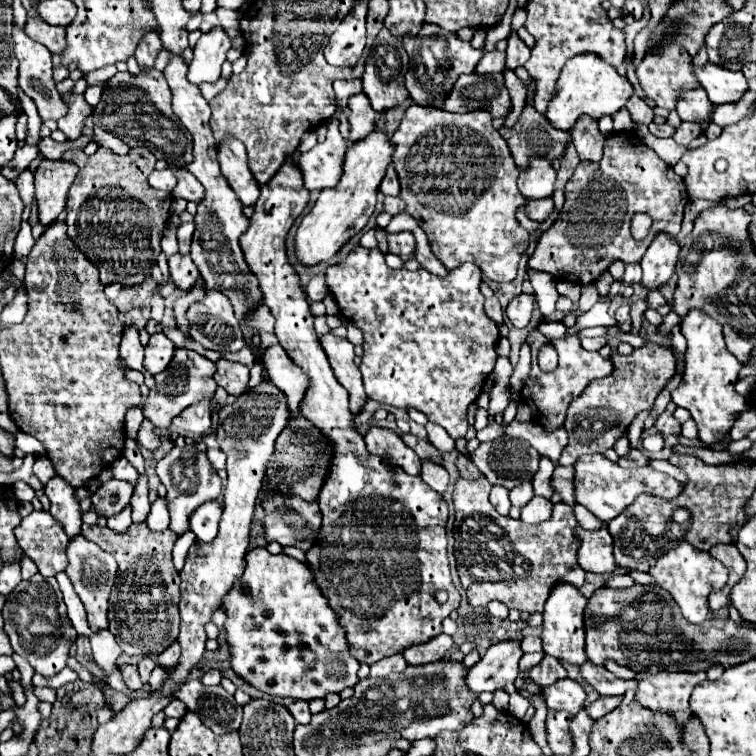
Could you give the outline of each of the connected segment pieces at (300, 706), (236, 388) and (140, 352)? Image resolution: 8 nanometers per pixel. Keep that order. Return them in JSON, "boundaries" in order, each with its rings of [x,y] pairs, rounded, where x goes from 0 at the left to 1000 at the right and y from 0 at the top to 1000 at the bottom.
{"boundaries":[[[[392,926],[389,931],[384,931],[381,934],[381,939],[386,942],[386,947],[389,947],[389,952],[394,955],[394,958],[407,958],[410,955],[410,939],[407,939],[407,929],[397,929],[397,926]]],[[[291,474],[286,479],[286,495],[283,503],[288,511],[294,511],[304,524],[320,524],[328,516],[328,503],[331,492],[328,484],[317,479],[304,479]]],[[[167,431],[164,442],[161,442],[161,455],[159,455],[159,471],[167,476],[167,481],[175,489],[185,489],[190,495],[190,505],[198,516],[204,516],[204,500],[190,489],[188,476],[190,476],[190,460],[185,455],[185,442],[183,442],[183,431]]]]}

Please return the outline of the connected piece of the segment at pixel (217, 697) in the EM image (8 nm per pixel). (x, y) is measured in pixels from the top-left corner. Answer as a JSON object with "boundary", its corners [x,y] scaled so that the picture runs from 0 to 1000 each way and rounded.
{"boundary":[[[262,894],[243,902],[233,915],[246,937],[265,947],[265,952],[286,971],[299,971],[317,963],[320,934],[291,905],[270,907]]]}

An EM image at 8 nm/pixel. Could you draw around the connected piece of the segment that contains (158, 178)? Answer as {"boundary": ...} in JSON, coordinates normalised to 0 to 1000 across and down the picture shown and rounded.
{"boundary":[[[220,222],[220,225],[204,225],[198,233],[196,233],[196,243],[206,251],[217,251],[217,254],[225,254],[230,246],[233,246],[233,235],[230,230]]]}

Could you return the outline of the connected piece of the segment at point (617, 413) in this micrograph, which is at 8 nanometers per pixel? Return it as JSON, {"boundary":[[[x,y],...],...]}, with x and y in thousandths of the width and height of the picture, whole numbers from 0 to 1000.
{"boundary":[[[854,452],[849,460],[839,463],[839,468],[833,468],[833,471],[812,468],[810,481],[812,481],[812,492],[804,500],[786,503],[772,516],[772,521],[754,534],[754,540],[767,540],[759,545],[770,545],[770,540],[786,540],[786,571],[775,571],[772,563],[765,561],[765,556],[759,550],[751,553],[754,585],[741,603],[741,611],[738,611],[741,616],[757,616],[762,611],[762,606],[770,601],[802,598],[804,593],[810,593],[817,579],[817,571],[828,569],[847,542],[854,542],[865,534],[873,513],[878,513],[881,505],[894,492],[892,471],[881,460],[876,460],[865,452]]]}

